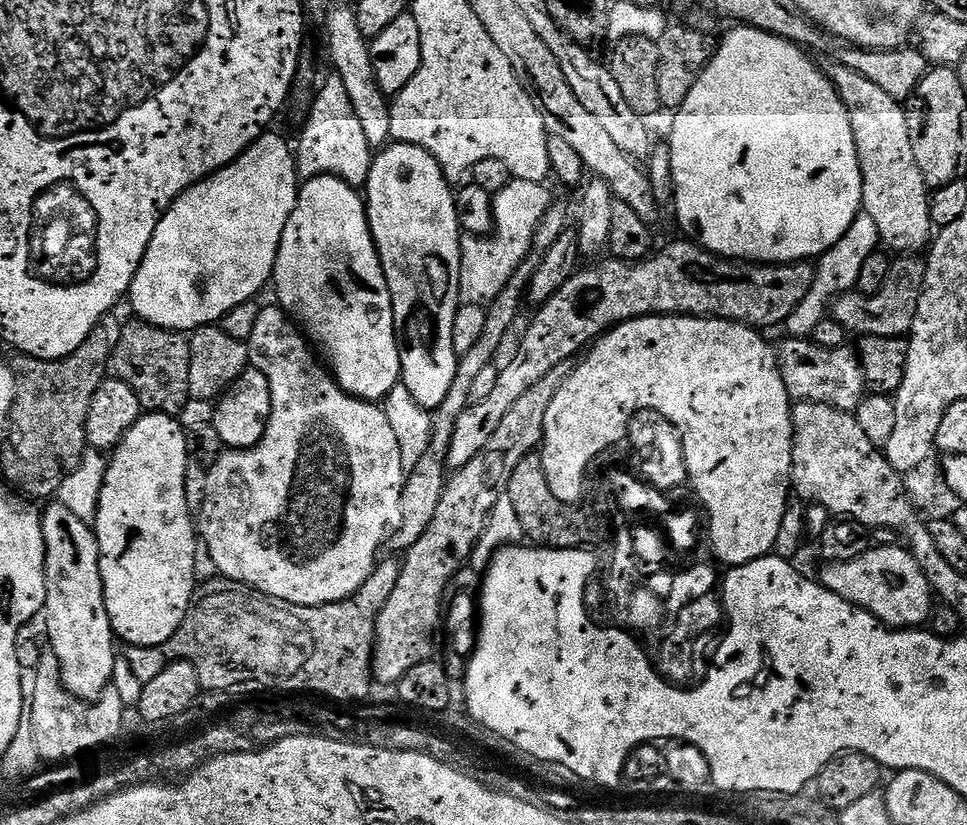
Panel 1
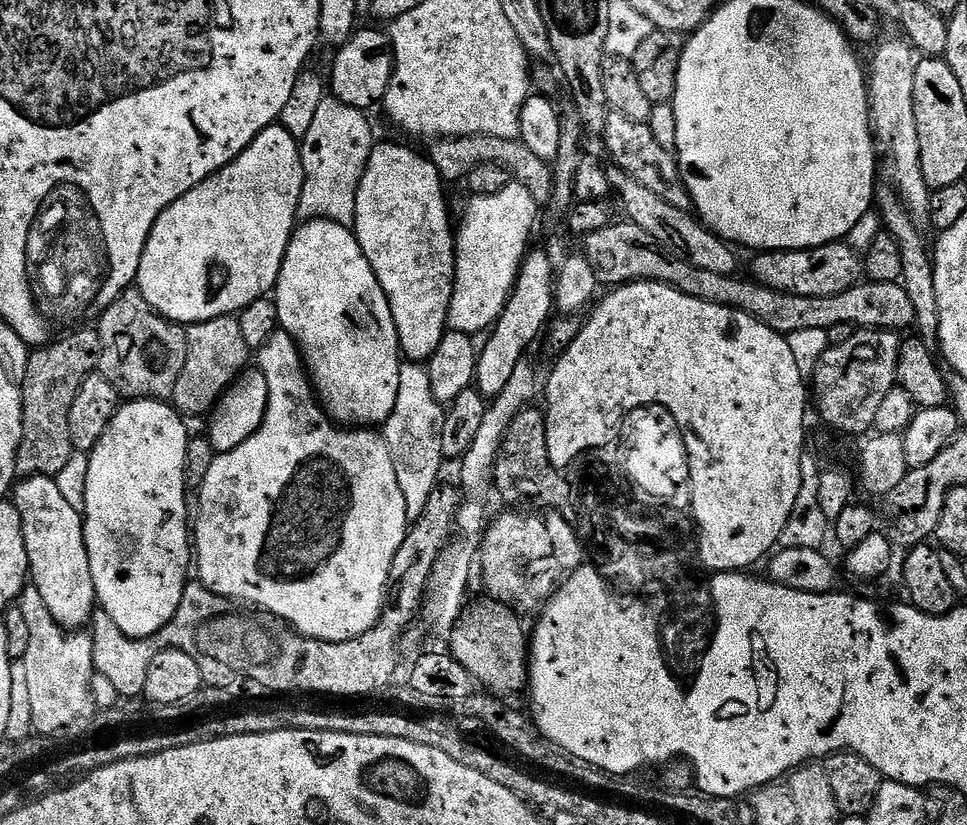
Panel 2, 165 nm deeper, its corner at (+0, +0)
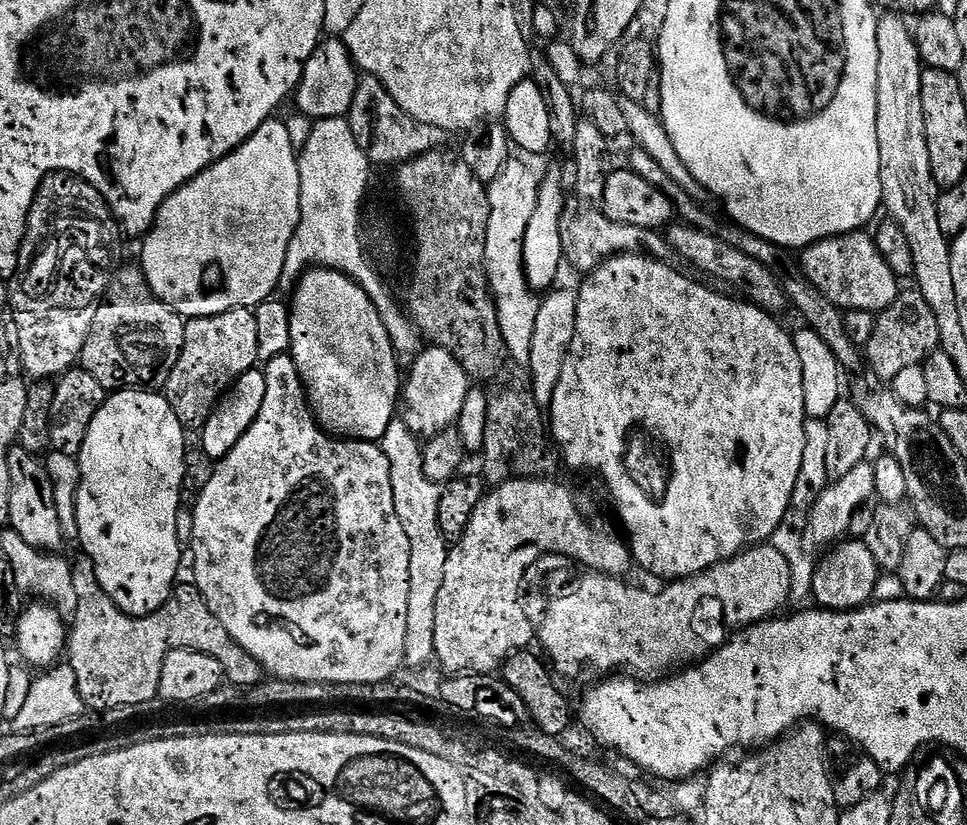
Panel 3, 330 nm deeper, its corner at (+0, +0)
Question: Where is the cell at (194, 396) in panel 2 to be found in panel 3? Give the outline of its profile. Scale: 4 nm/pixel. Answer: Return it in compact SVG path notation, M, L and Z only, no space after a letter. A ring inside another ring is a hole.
M235 308L213 316L197 316L185 323L182 354L174 370L170 370L162 395L170 402L174 414L178 414L178 422L182 422L185 429L199 430L233 382L257 364L258 333L253 309Z

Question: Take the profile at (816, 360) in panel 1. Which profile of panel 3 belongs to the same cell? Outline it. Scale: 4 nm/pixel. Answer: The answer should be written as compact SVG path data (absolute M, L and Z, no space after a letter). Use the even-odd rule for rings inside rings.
M915 290L901 291L900 296L885 312L876 318L874 338L870 338L866 349L866 364L873 376L881 382L891 382L906 366L923 365L929 354L940 347L938 322L934 310L922 294Z

